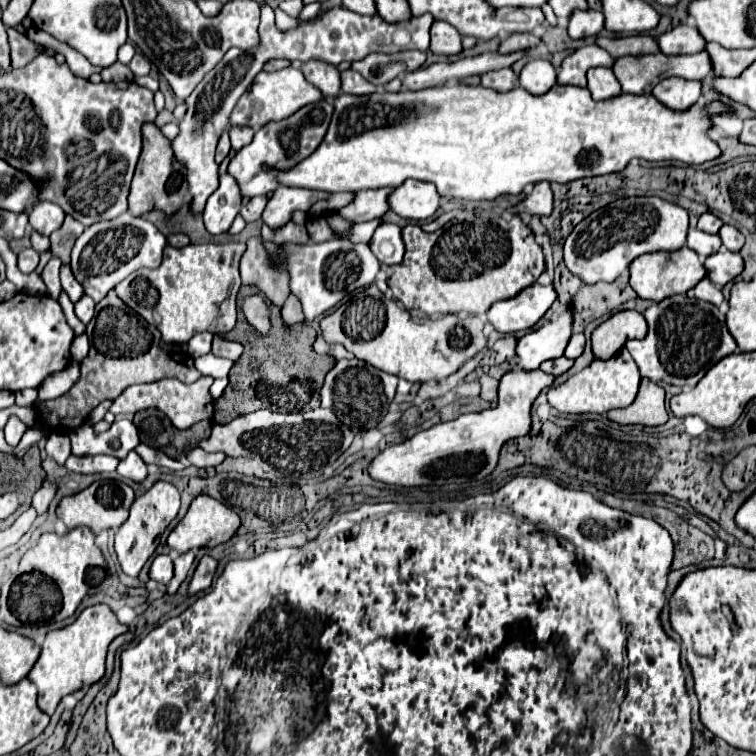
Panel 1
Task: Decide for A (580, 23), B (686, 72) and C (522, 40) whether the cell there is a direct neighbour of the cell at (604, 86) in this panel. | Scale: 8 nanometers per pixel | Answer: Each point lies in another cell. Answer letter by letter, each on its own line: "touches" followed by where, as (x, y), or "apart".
A: apart
B: touches (618, 80)
C: apart

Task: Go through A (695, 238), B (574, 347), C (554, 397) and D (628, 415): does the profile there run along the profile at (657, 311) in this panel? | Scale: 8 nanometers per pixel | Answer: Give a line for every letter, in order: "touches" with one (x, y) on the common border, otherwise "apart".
A: apart
B: apart
C: touches (634, 361)
D: touches (651, 380)

